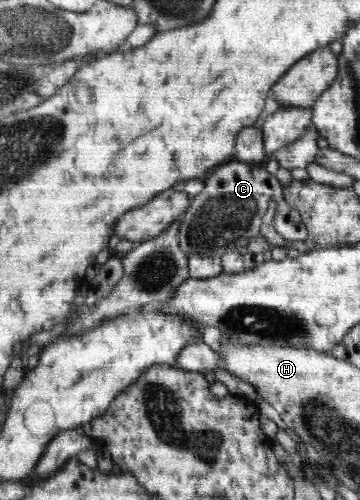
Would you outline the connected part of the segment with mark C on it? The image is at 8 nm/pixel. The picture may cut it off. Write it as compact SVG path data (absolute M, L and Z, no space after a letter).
M236 159L214 168L203 181L205 188L192 199L191 206L182 215L177 228L179 249L187 258L193 254L238 252L243 246L248 246L250 239L259 236L262 216L267 212L273 198L285 196L281 182L266 168L251 168L249 164Z

